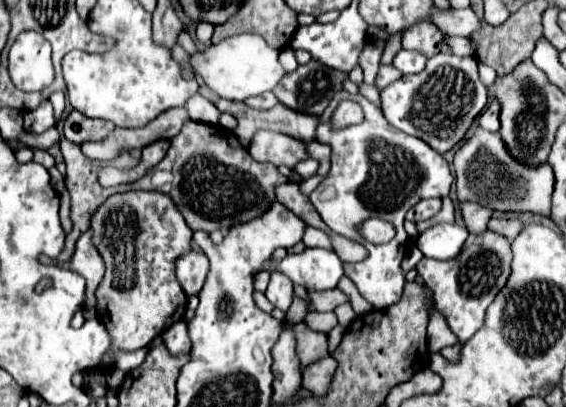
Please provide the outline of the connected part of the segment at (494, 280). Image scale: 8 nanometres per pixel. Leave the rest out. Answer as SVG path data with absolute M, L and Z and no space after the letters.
M486 229L482 235L468 235L462 251L454 259L436 261L424 257L416 265L416 271L420 279L434 291L436 311L448 321L452 333L462 343L466 343L466 339L470 339L482 327L486 309L510 279L510 267L512 267L510 241Z

